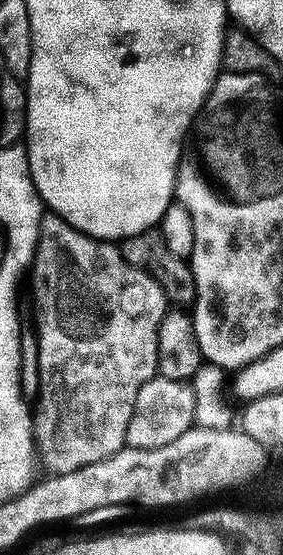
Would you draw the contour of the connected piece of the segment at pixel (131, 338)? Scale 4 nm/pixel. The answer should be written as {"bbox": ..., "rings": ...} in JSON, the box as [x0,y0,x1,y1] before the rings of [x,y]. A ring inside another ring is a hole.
{"bbox":[28,212,168,475],"rings":[[[53,212],[42,215],[38,247],[34,250],[32,265],[28,271],[30,290],[34,293],[34,330],[38,333],[38,407],[32,410],[32,433],[34,435],[33,449],[36,458],[47,466],[51,475],[76,472],[76,468],[84,468],[88,464],[96,464],[117,450],[126,446],[128,420],[134,415],[136,396],[143,384],[158,374],[158,329],[160,320],[168,309],[168,299],[160,284],[152,280],[140,268],[132,268],[128,260],[124,260],[121,249],[113,241],[93,238],[80,232],[70,222]]]}

